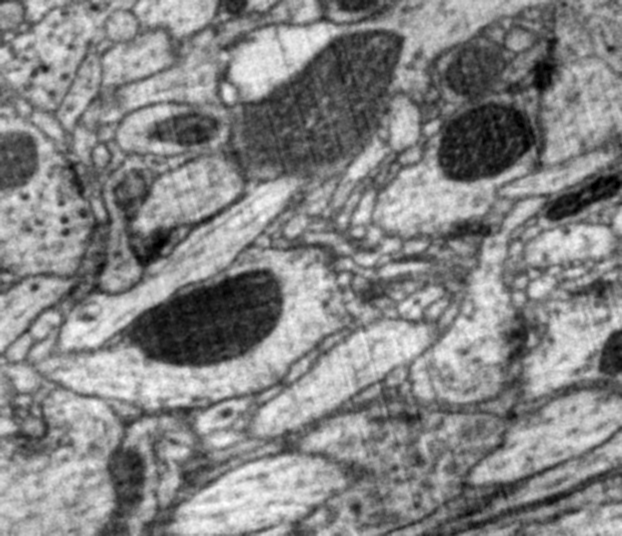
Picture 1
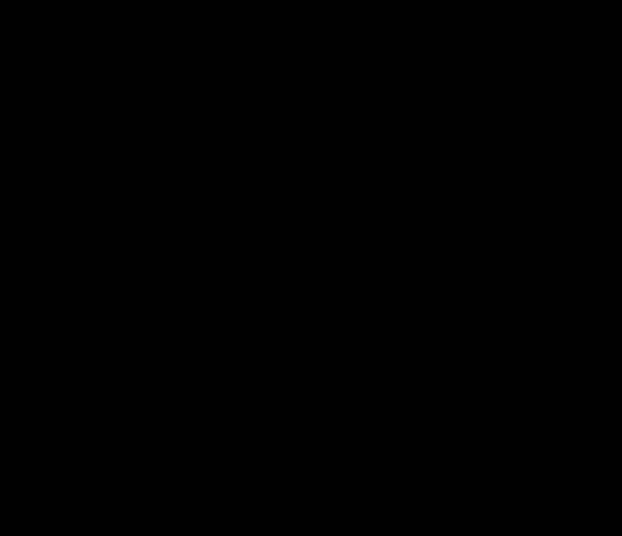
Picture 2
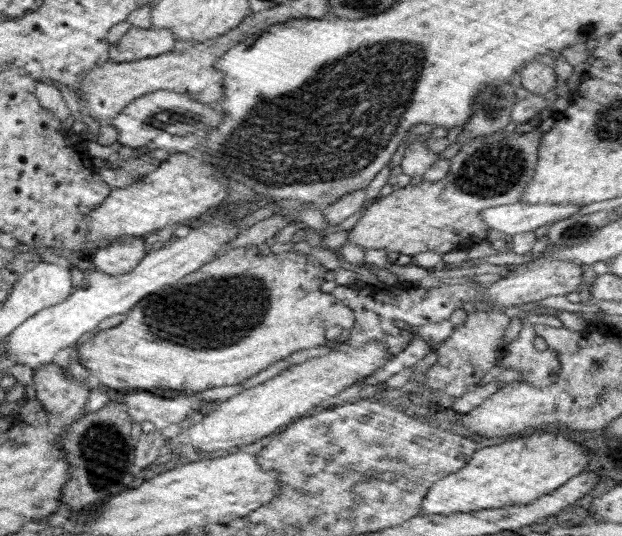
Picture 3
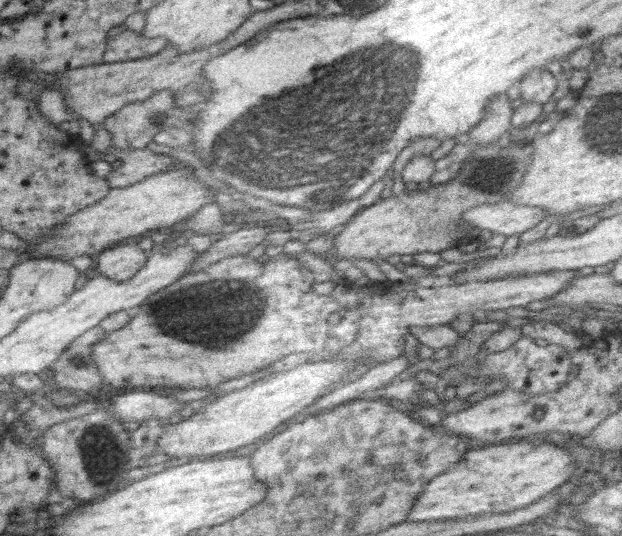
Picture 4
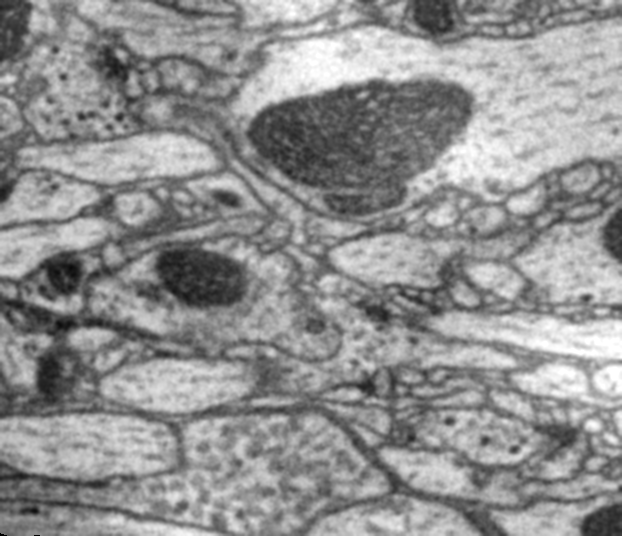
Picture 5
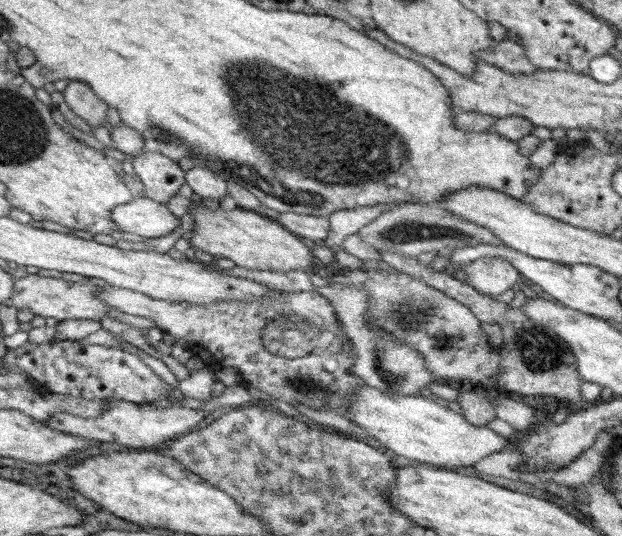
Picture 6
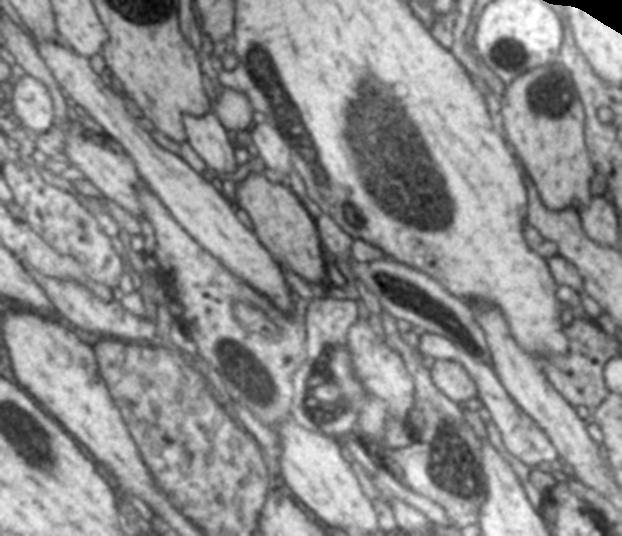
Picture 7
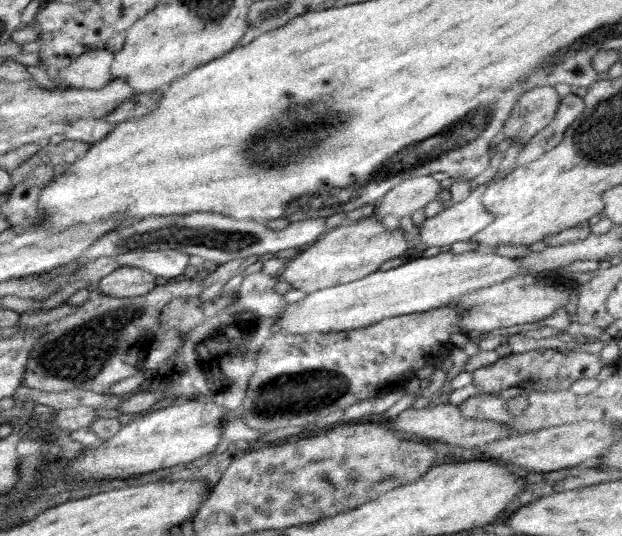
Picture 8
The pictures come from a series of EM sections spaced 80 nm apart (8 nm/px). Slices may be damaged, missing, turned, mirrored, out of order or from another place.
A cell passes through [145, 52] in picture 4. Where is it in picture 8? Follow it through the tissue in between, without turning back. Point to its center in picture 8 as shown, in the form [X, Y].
[92, 71]

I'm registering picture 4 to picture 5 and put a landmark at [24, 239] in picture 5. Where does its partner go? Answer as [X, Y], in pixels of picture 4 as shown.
[30, 334]

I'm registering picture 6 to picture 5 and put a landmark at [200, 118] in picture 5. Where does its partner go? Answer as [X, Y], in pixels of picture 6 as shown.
[464, 162]

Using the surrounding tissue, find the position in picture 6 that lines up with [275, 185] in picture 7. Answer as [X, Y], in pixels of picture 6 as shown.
[234, 219]

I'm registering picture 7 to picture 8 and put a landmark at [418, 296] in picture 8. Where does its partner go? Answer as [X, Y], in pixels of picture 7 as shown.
[206, 231]

